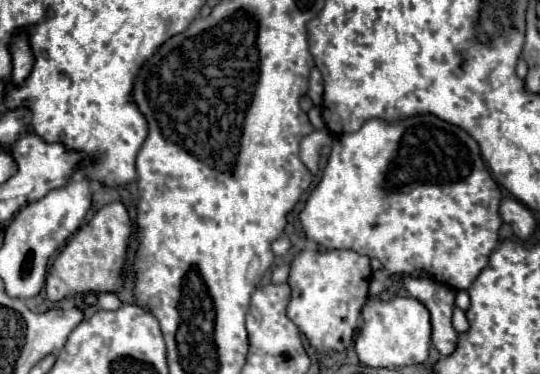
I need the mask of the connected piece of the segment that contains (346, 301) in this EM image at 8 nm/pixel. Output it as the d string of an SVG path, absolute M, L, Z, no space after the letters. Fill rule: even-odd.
M306 248L292 258L288 274L288 286L292 288L288 318L320 354L344 352L350 346L368 298L370 274L370 258L354 250Z

